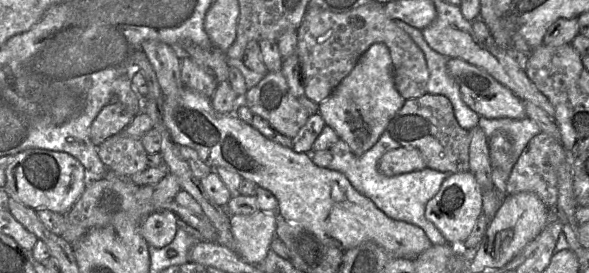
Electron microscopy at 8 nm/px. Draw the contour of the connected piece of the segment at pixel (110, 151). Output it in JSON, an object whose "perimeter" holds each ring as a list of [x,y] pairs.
{"perimeter":[[[116,134],[101,144],[98,152],[109,170],[122,178],[131,178],[149,167],[149,155],[141,139]]]}

